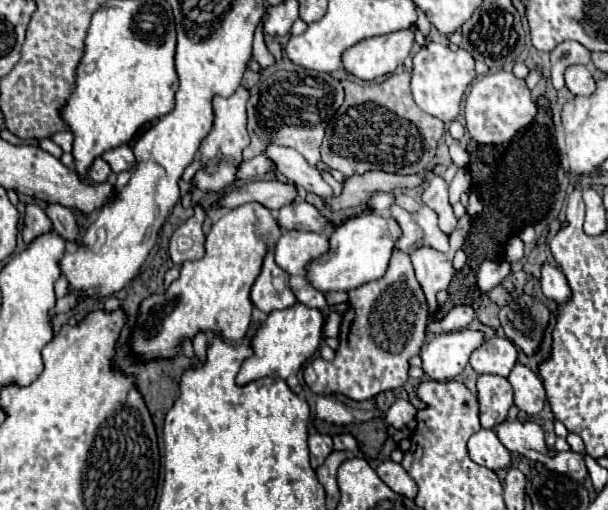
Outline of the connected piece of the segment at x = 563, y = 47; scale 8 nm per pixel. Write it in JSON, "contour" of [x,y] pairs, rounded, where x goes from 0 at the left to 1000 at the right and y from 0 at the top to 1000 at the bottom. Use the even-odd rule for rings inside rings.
{"contour":[[[924,80],[908,104],[905,104],[905,155],[911,175],[928,171],[928,143],[938,127],[967,127],[970,100],[947,84],[947,80]]]}

